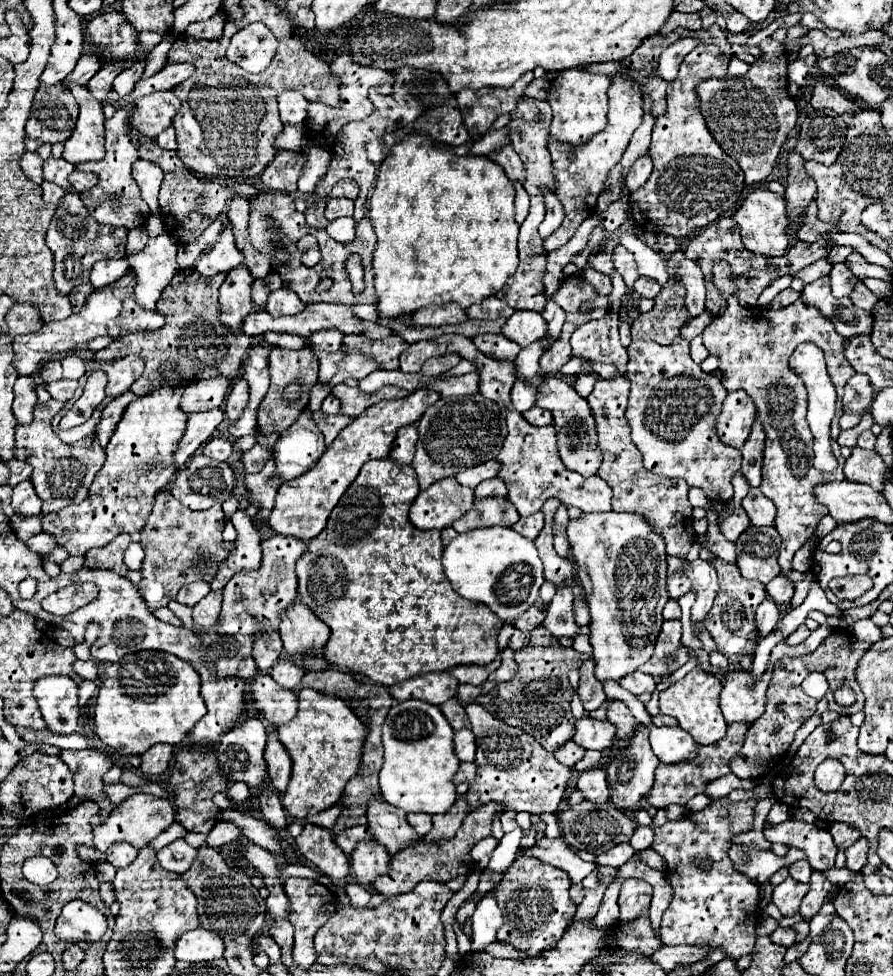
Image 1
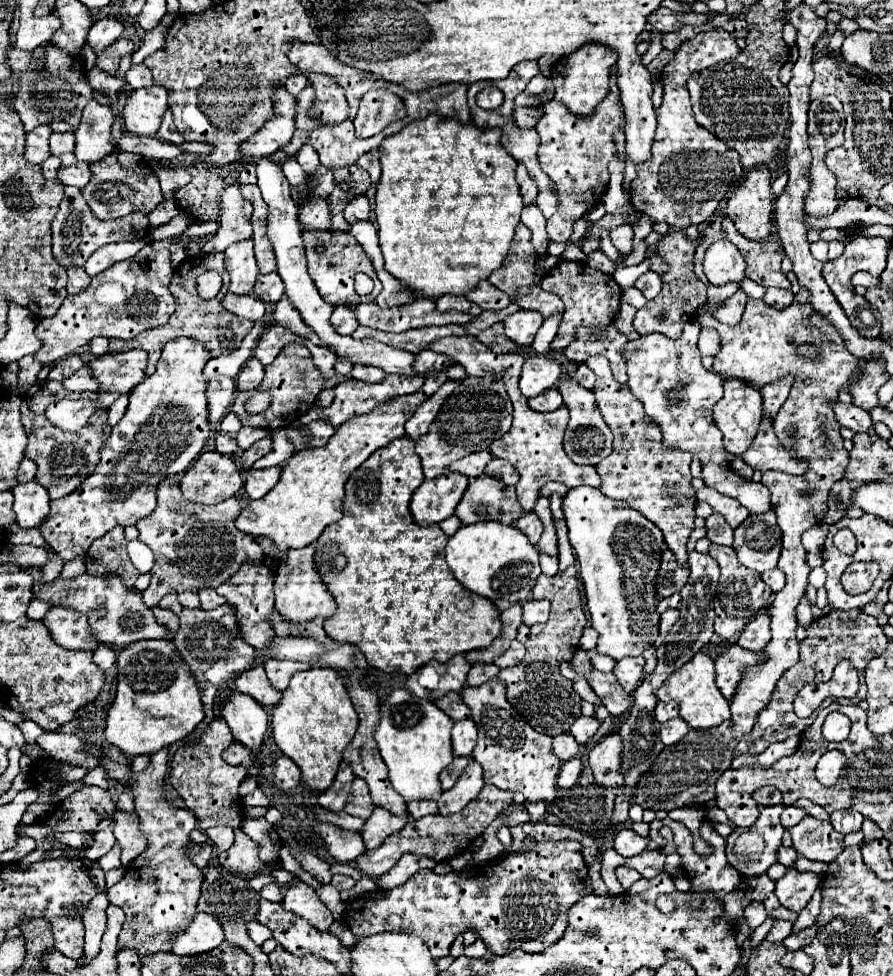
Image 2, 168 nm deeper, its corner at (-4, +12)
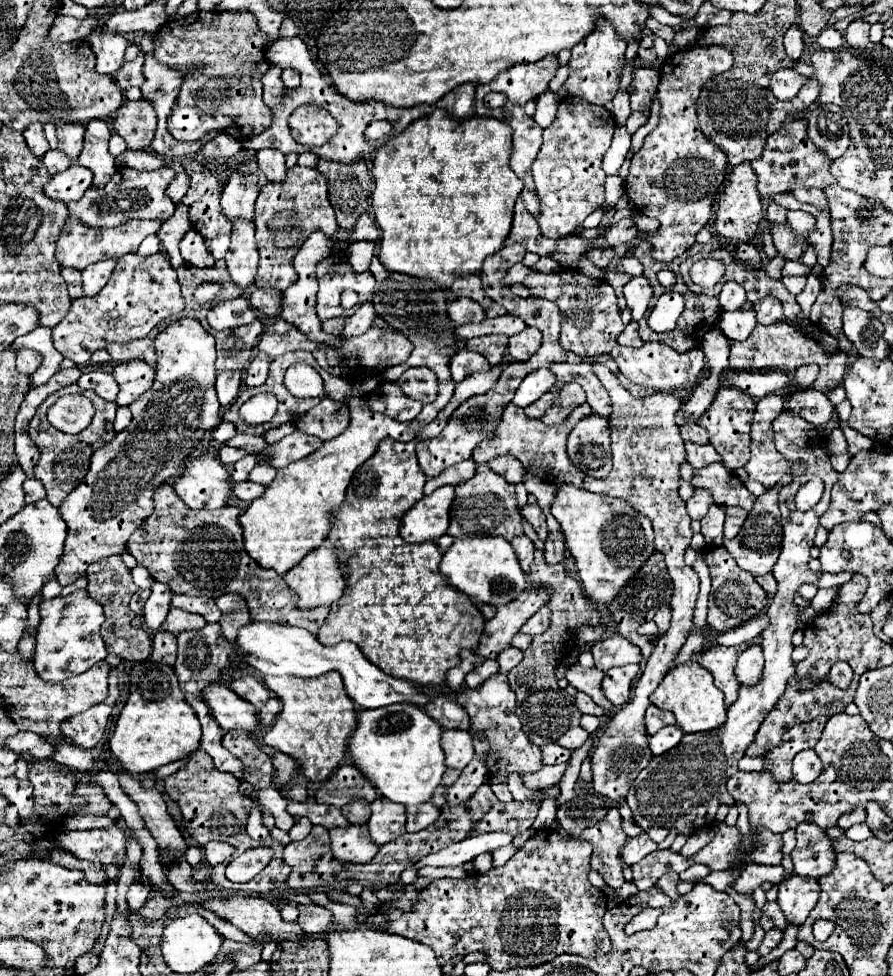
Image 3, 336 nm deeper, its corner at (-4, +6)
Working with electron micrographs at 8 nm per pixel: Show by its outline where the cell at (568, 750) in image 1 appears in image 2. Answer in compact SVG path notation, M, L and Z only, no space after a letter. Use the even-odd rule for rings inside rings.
M563 733L563 735L555 735L553 737L553 753L561 759L561 761L569 761L577 755L579 745L575 743L575 739L571 739L571 735Z

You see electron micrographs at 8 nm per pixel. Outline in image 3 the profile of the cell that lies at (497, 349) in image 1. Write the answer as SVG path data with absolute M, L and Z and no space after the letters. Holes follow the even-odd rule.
M503 335L475 337L475 339L469 339L465 347L469 351L481 353L491 365L499 365L503 355L505 355L505 349L507 349L507 337L503 337Z

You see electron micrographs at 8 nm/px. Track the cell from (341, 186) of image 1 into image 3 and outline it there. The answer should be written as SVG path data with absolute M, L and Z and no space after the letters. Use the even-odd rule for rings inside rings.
M319 159L317 169L329 181L329 201L335 209L337 223L341 229L351 229L357 217L369 207L369 195L373 181L365 163L341 165L335 161Z

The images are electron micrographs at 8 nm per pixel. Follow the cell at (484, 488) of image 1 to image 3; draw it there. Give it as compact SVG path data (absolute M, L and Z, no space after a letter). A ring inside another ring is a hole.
M497 457L497 459L493 459L493 461L489 463L489 467L491 467L495 473L503 475L503 477L505 477L509 483L513 483L513 485L521 483L521 481L523 481L523 475L525 475L525 469L523 469L521 461L517 461L515 457Z

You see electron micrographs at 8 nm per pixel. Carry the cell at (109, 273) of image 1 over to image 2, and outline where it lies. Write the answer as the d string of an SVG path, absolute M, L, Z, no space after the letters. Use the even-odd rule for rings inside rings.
M143 237L143 239L133 239L133 241L123 241L123 243L109 243L99 247L83 265L83 269L95 277L99 273L103 273L105 269L109 269L113 263L119 263L123 259L131 259L135 253L139 253L147 243L151 243L151 237Z

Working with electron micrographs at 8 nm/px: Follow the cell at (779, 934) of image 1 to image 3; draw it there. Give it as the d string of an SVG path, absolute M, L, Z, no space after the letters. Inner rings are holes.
M773 927L773 929L769 929L767 933L765 933L765 937L763 937L763 941L761 941L761 945L759 945L759 955L761 957L765 957L771 949L775 949L779 943L781 943L781 939L783 939L783 931L781 929L777 929L777 927Z

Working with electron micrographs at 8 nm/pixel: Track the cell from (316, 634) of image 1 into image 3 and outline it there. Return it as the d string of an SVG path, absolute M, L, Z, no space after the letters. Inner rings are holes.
M323 541L321 547L317 547L307 557L303 557L303 561L299 561L293 569L289 569L287 575L283 575L283 579L297 595L299 609L313 609L319 605L331 605L343 595L343 587L345 587L345 581L341 577L339 567L337 567L335 547L329 541Z

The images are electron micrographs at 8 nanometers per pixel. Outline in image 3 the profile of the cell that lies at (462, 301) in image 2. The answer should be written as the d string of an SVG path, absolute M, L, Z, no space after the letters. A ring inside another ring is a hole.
M455 299L447 307L449 319L453 323L469 323L469 321L483 321L485 311L471 299Z

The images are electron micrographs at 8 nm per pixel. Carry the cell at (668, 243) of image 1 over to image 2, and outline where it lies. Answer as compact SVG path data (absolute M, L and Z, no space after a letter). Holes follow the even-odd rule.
M669 231L661 237L661 241L657 243L655 251L659 257L663 257L665 263L669 263L669 271L661 275L661 281L663 281L663 289L659 293L657 299L653 299L647 309L649 313L647 315L635 315L633 319L633 325L637 329L639 335L649 335L649 333L663 333L671 339L679 339L681 337L681 331L683 331L683 325L693 321L697 317L697 309L701 305L707 303L707 291L705 291L705 283L701 283L695 273L693 273L693 253L697 249L699 241L689 241L685 231ZM659 313L665 313L667 319L657 319Z

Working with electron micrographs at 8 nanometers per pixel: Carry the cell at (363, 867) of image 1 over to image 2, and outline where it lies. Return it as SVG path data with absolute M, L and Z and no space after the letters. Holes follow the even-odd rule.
M375 807L373 815L365 821L363 831L361 831L367 849L379 847L389 835L397 833L405 823L407 823L407 817L399 817L399 815L389 813L383 807Z

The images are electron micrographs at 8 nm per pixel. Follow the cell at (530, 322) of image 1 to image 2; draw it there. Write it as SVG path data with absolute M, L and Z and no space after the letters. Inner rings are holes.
M517 311L503 321L505 335L519 347L529 347L543 325L543 317L537 311Z

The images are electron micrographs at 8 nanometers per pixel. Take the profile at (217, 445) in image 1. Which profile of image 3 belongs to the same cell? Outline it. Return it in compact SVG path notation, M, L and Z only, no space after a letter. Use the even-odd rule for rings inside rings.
M223 445L221 451L219 451L219 459L221 459L225 465L233 465L235 461L239 461L239 459L245 457L245 455L247 455L247 451L235 449L235 447L227 447L227 445Z

